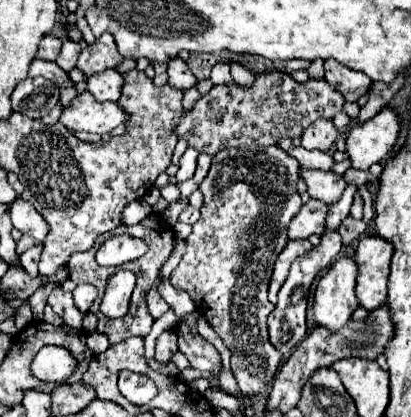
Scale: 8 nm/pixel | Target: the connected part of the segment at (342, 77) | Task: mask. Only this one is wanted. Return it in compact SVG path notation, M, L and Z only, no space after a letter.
M326 60L324 62L324 70L326 70L324 80L334 90L342 92L344 98L350 100L350 102L356 102L372 84L372 80L368 80L366 74L350 70L344 64L338 64L336 60Z

